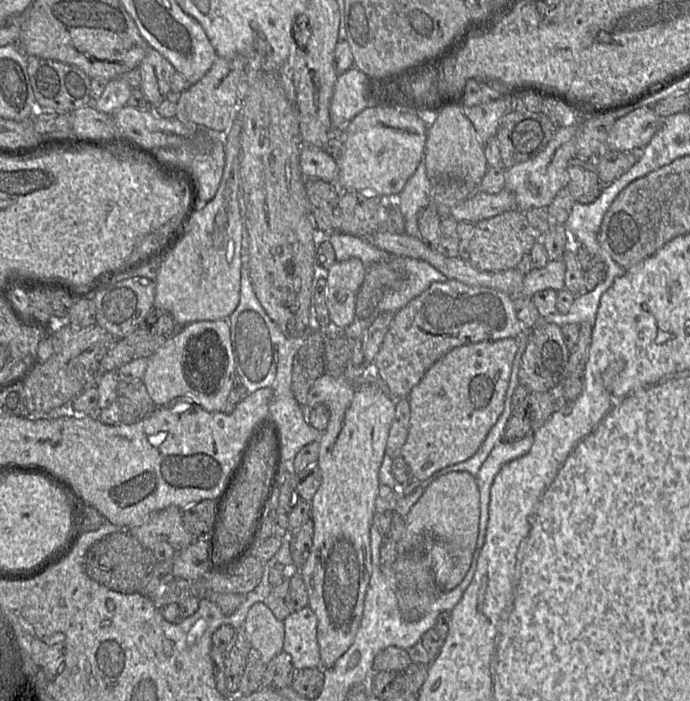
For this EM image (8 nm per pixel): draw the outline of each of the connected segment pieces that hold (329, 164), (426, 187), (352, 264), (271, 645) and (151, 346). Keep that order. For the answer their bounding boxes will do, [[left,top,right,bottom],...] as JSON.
[[299,144,339,184],[394,155,432,238],[326,258,365,328],[243,602,284,664],[97,307,185,377]]

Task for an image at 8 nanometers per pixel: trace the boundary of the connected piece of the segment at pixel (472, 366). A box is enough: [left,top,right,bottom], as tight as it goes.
[400,338,518,480]

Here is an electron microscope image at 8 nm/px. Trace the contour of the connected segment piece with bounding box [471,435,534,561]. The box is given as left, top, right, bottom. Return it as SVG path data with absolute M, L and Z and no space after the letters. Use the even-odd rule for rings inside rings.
M533 435L515 441L497 442L480 467L476 476L480 495L479 532L471 561L477 561L485 542L486 528L489 519L490 488L501 467L506 463L527 454L533 444Z

